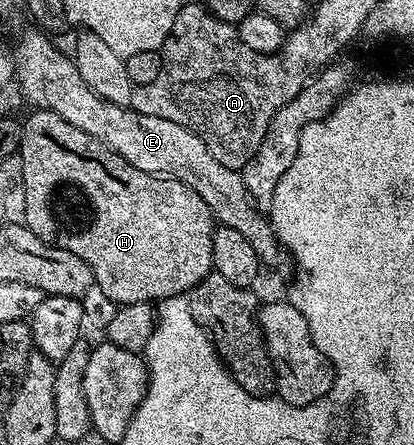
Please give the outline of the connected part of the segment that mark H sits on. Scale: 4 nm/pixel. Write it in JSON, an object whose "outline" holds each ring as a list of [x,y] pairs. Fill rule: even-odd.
{"outline":[[[34,110],[31,113],[27,120],[21,121],[22,147],[20,155],[24,162],[25,225],[32,230],[32,234],[36,234],[36,238],[57,248],[68,250],[72,254],[76,254],[76,258],[84,258],[84,262],[88,262],[94,275],[97,291],[102,291],[114,303],[114,306],[150,304],[151,302],[161,302],[170,296],[180,296],[189,293],[191,288],[195,288],[205,276],[210,275],[214,266],[212,238],[216,221],[213,214],[210,213],[208,202],[204,202],[204,198],[200,198],[200,194],[196,194],[196,190],[192,190],[192,186],[184,186],[184,182],[169,180],[167,176],[153,176],[144,170],[136,170],[136,166],[124,162],[124,158],[120,158],[120,154],[116,154],[108,146],[104,146],[99,140],[92,138],[92,134],[84,134],[84,130],[72,126],[72,122],[60,118],[60,114],[41,110]]]}

